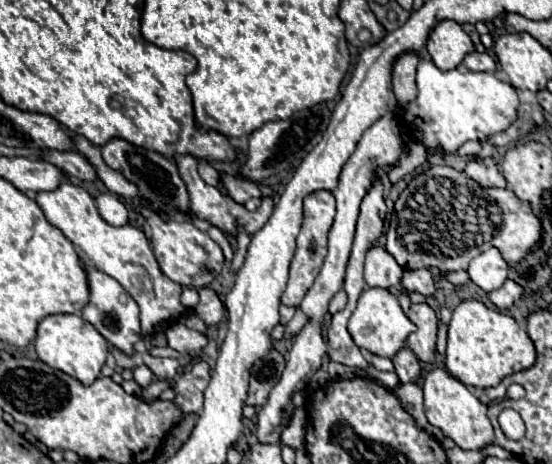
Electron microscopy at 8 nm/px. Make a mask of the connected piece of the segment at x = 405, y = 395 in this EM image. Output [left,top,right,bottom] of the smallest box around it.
[396,383,444,441]

